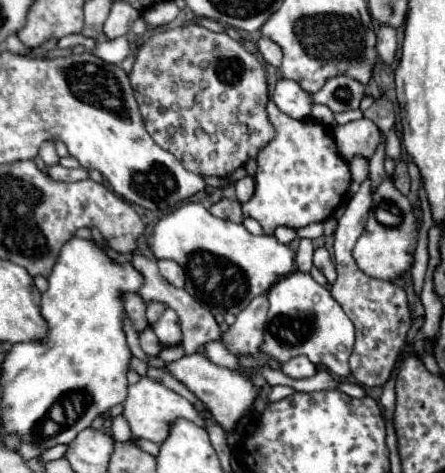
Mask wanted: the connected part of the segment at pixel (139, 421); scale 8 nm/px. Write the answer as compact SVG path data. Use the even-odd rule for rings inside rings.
M142 376L136 384L128 386L128 396L124 400L122 416L130 424L130 430L136 438L144 438L144 440L150 440L156 444L164 442L164 438L168 436L168 428L176 418L186 418L198 426L204 426L204 420L198 416L196 408L186 398L182 398L180 394L166 388L162 382L156 382L148 376Z

